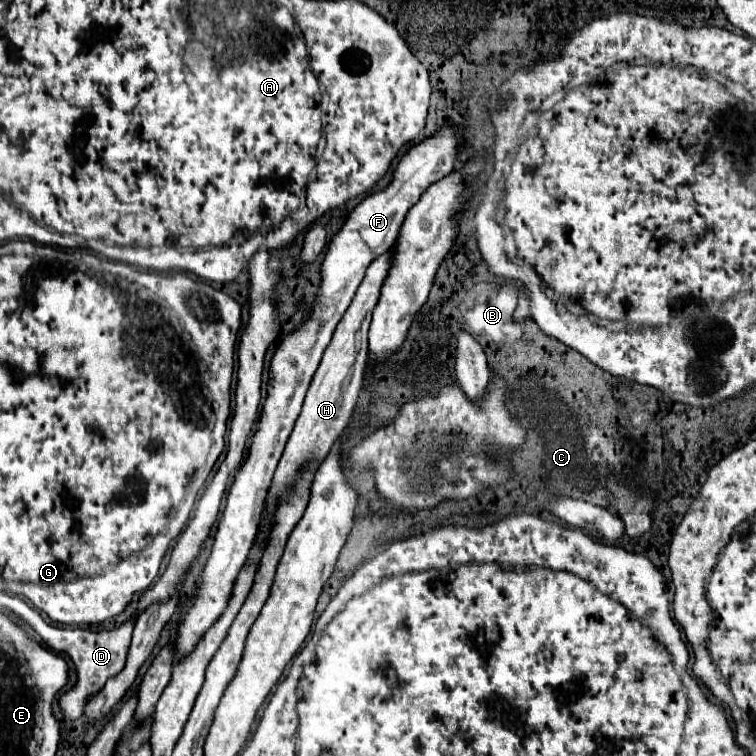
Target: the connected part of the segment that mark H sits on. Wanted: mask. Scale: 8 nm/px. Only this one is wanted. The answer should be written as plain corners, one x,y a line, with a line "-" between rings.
395,245
379,255
365,273
365,279
361,281
361,287
357,289
353,303
349,305
349,309
345,311
343,319
339,321
331,343
327,345
321,365
317,369
317,373
313,375
313,381
309,385
305,403
303,403
303,411
295,423
295,429
287,441
287,447
283,451
283,457
279,461
279,467
275,471
273,483
269,487
269,499
275,499
275,505
281,503
281,497
285,495
293,475
305,465
311,463
313,471
321,465
321,461
325,459
325,455
329,453
333,441
341,435
341,431
347,427
351,411
355,407
359,389
361,389
361,381
363,381
363,371
365,371
365,361
367,361
367,331
369,331
369,323
371,323
371,313
373,307
379,301
379,291
387,279
387,273
391,269
391,255
393,255

